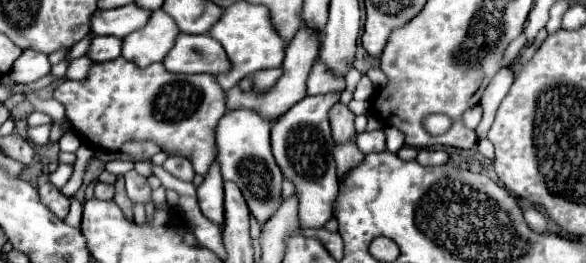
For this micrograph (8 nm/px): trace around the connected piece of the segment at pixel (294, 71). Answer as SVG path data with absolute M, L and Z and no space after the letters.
M300 27L298 33L294 35L294 39L288 43L286 47L286 59L284 59L284 73L282 77L278 79L278 83L266 93L266 95L256 95L256 93L244 93L240 91L238 87L232 87L228 93L226 93L226 109L254 109L254 111L260 111L266 119L278 119L280 115L284 115L294 103L298 103L300 99L306 97L306 79L308 79L308 73L314 65L314 61L318 59L318 51L320 51L320 41L322 41L322 35L320 31L308 31L306 27Z

